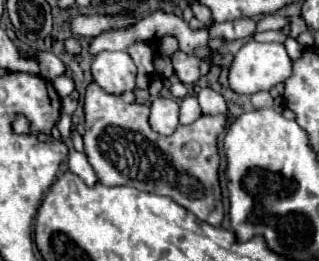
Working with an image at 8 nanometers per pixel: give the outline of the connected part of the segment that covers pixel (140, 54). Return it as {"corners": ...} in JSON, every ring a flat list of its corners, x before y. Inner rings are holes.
{"corners":[[136,43,132,47,128,47,128,55,134,59,136,67,138,67,138,77,136,77,136,85,140,89,146,89,150,79,156,75,154,71,154,45,152,43]]}

